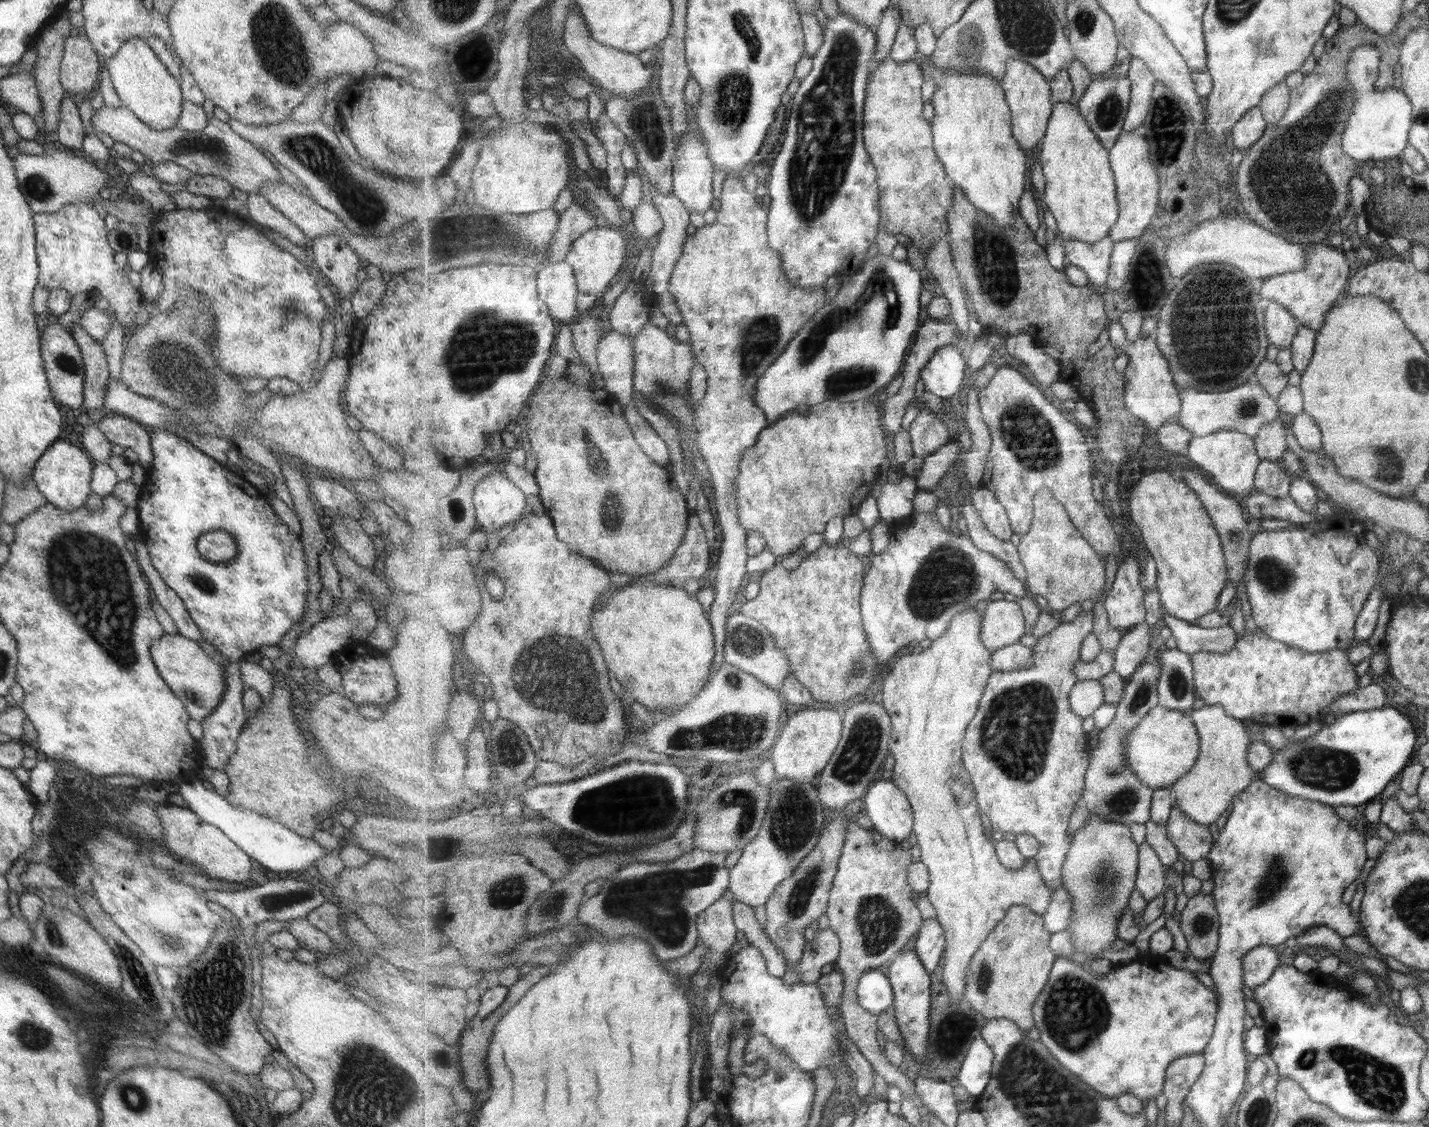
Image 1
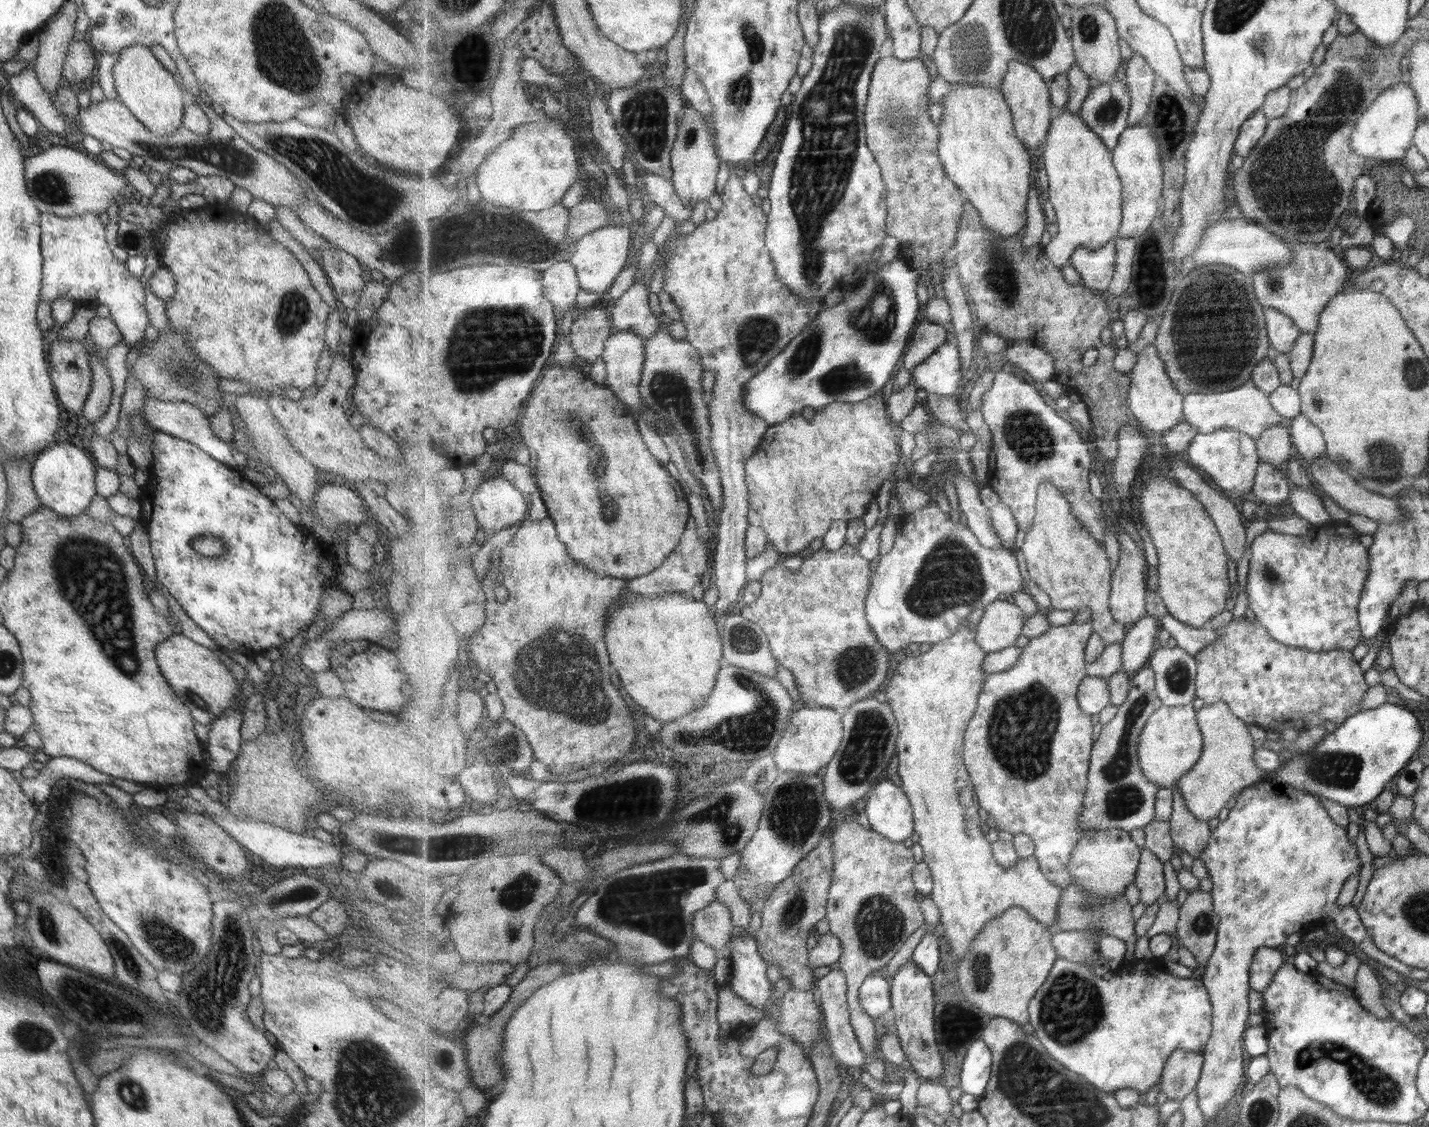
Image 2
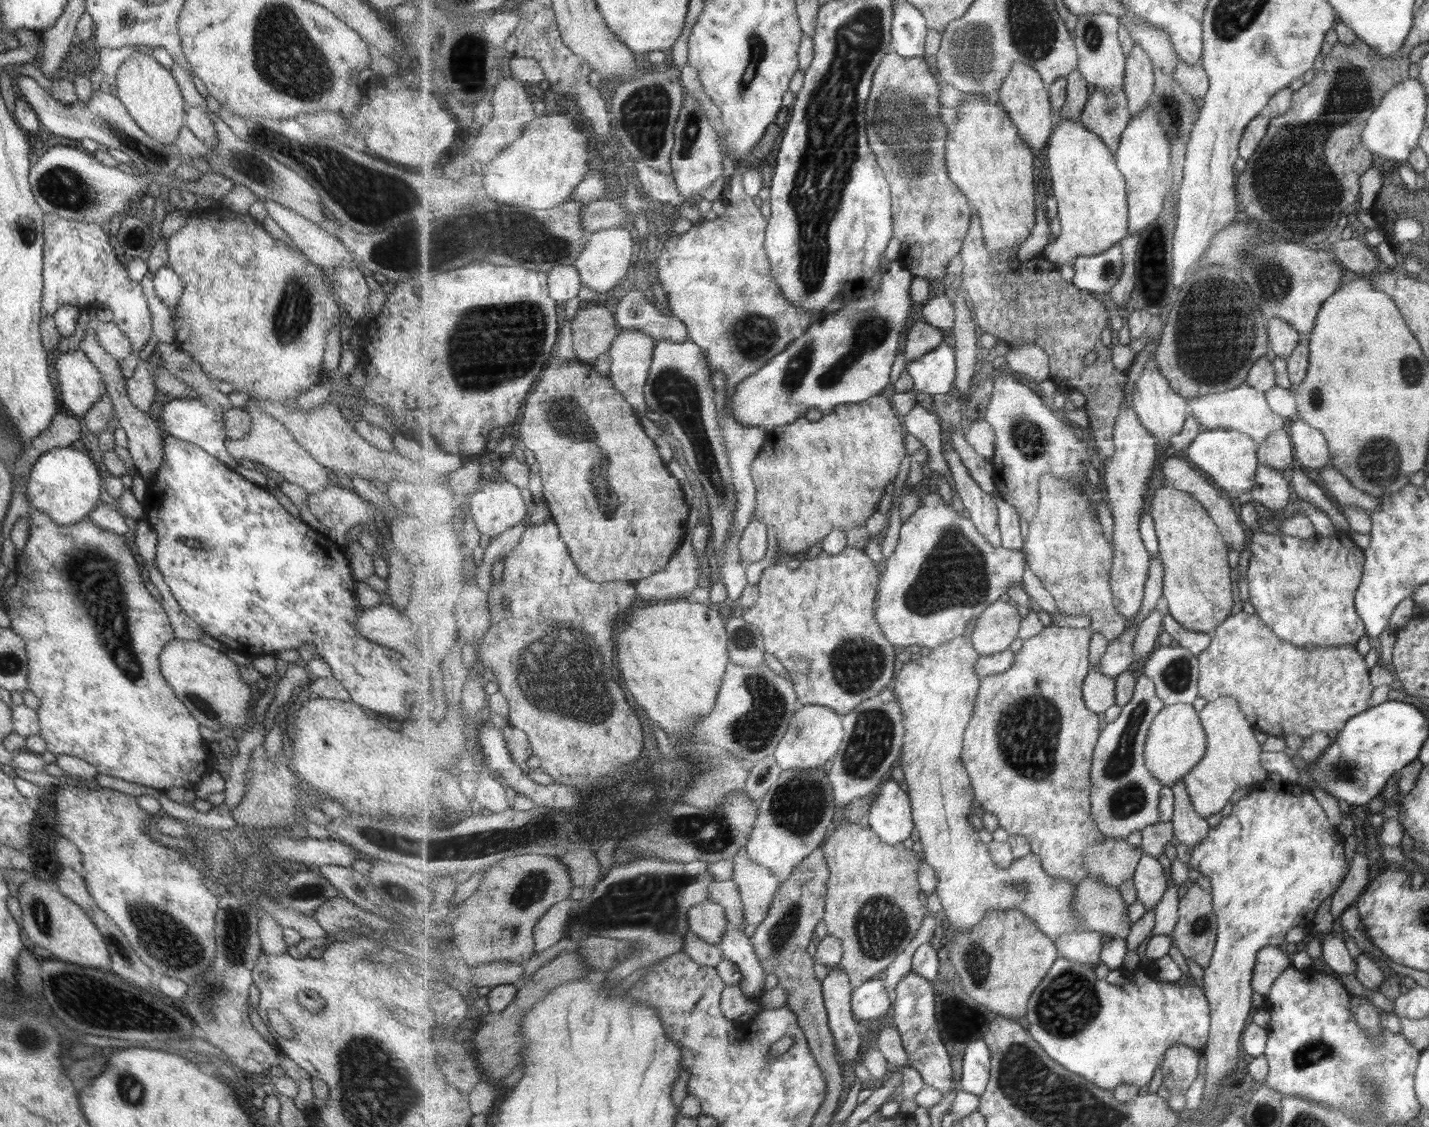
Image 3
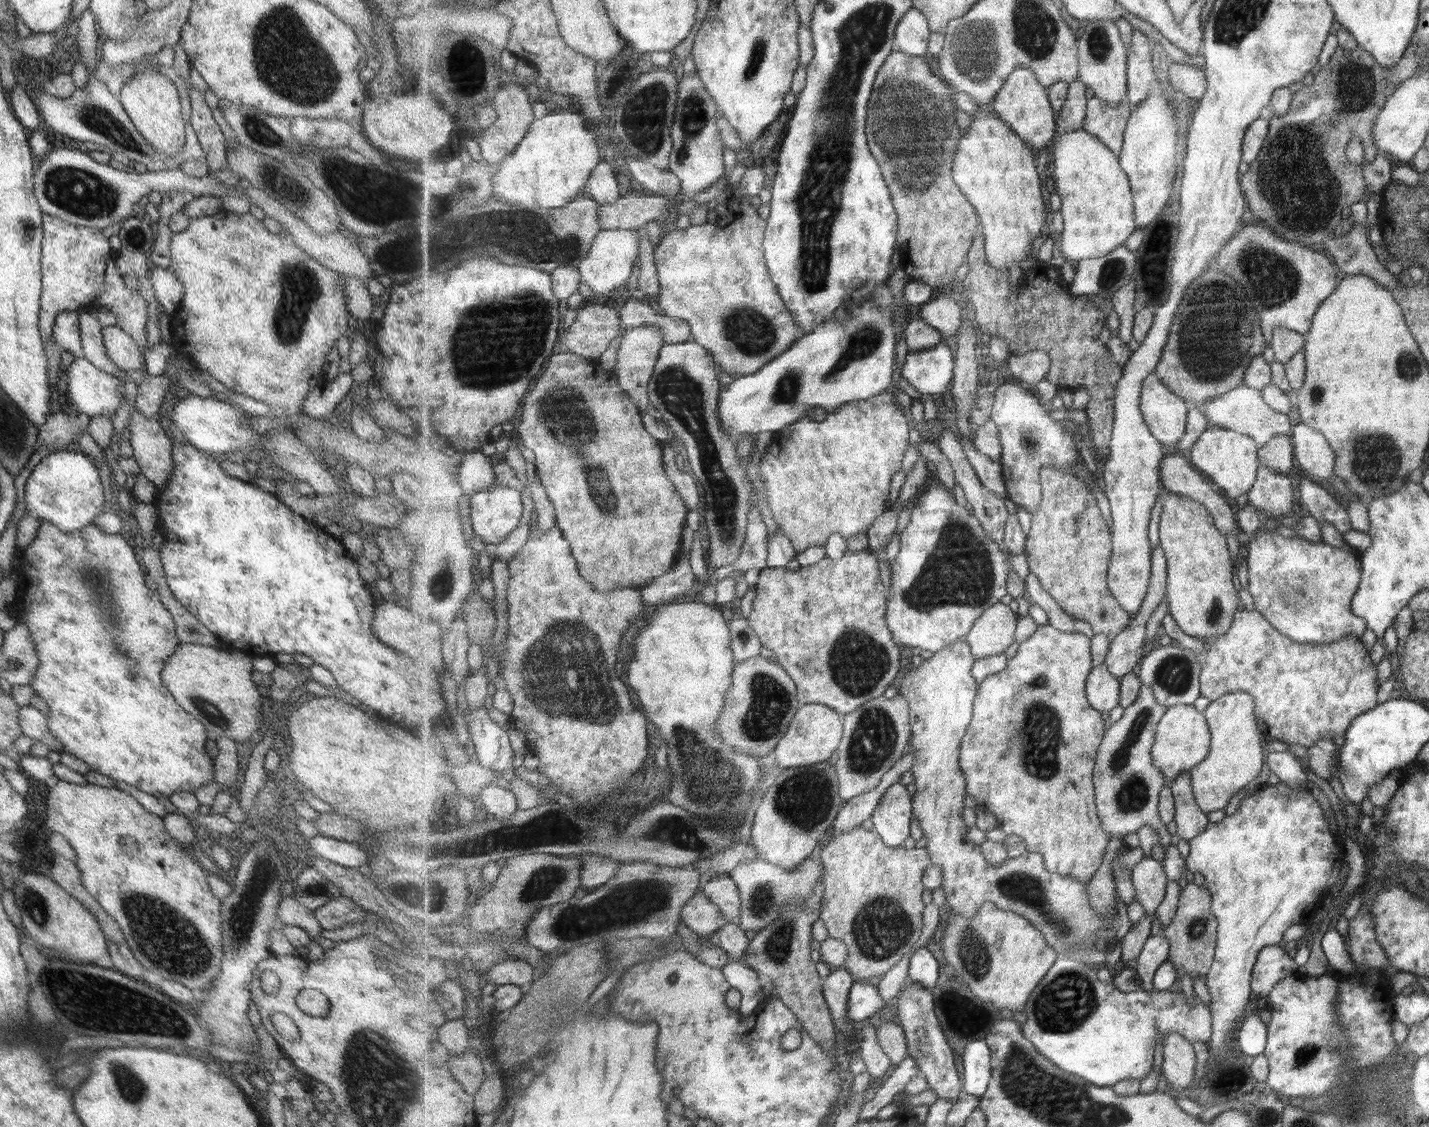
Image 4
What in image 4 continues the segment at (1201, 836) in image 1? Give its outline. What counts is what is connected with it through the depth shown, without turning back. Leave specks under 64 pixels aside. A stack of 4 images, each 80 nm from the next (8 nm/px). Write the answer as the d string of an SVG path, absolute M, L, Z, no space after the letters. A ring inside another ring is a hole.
M1189 772L1180 774L1175 780L1169 782L1172 788L1176 815L1174 822L1177 822L1179 837L1190 842L1201 836L1210 825L1207 813L1198 805L1197 798L1192 785L1192 776Z

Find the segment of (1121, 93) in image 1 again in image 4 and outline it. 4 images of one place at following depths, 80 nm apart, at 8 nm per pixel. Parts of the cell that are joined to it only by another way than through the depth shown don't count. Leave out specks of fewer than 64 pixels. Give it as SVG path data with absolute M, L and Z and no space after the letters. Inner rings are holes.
M1096 96L1091 97L1084 129L1099 138L1116 155L1121 156L1128 122L1135 107L1128 98L1122 100L1118 106L1111 106Z

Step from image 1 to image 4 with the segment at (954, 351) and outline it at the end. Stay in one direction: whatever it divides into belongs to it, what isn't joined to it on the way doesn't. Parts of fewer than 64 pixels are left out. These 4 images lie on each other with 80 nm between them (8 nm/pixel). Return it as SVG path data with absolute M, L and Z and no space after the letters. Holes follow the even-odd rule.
M945 342L921 352L908 352L902 366L902 377L916 391L941 394L954 378L956 358Z

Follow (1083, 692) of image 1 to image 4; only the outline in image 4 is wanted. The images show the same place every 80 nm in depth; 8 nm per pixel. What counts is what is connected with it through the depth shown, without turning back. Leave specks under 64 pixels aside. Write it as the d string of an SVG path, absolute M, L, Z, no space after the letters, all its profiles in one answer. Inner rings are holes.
M1103 663L1095 666L1087 679L1087 698L1097 710L1109 712L1120 705L1121 686L1121 679L1111 674L1110 666Z

